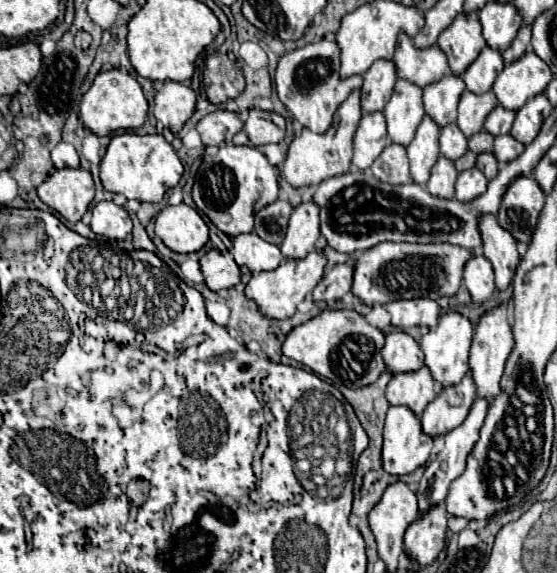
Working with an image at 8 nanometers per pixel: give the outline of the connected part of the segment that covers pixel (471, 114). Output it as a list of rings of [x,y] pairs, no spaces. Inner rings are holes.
[[[491,89],[487,93],[471,93],[465,91],[461,95],[459,101],[459,117],[457,117],[457,125],[459,129],[471,137],[475,133],[479,133],[483,129],[483,121],[489,115],[489,111],[497,105],[495,101],[495,93],[491,93]]]

